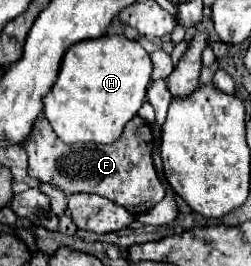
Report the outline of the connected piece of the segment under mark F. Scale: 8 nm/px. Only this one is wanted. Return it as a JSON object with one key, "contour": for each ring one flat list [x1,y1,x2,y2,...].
{"contour":[[40,113,30,137,22,141,20,147,28,153,30,175,36,177,38,181,56,185,66,195,72,195,76,191,98,193,102,197,108,197,110,201,116,201,132,215,138,215,152,209,166,195,164,185,160,183,154,169,154,161,152,161,154,141,152,139,154,139,152,127,136,115,126,123,122,137,118,137,118,141,110,145,98,145,98,143,66,145,56,137,48,119]]}

